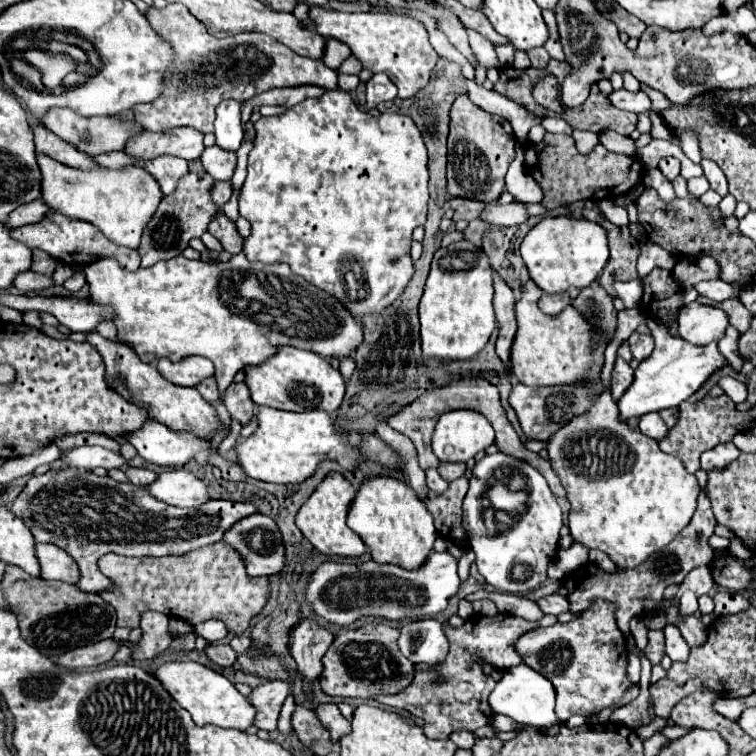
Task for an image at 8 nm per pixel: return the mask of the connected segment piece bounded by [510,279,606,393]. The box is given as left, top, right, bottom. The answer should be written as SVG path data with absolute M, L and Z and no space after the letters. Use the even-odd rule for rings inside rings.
M528 279L526 285L520 291L520 299L516 301L516 321L518 321L518 331L510 349L510 369L512 375L524 383L524 385L566 385L566 383L574 383L574 381L598 381L596 385L596 393L602 393L602 383L600 383L600 369L604 365L604 347L606 341L602 341L602 337L596 337L594 331L590 329L590 325L586 325L586 321L582 321L580 313L568 305L558 317L546 315L538 309L538 299L540 299L540 289L538 285ZM594 341L602 341L600 347L596 351L590 351L590 345Z

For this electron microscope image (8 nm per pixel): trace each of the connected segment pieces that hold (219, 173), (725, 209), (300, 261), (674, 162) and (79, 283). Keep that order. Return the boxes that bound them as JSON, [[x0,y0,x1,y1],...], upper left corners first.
[[200,145,236,181],[718,193,736,217],[240,89,428,317],[660,157,680,181],[64,269,86,293]]

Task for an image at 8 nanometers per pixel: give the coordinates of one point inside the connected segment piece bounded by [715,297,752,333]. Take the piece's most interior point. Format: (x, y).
(740, 317)

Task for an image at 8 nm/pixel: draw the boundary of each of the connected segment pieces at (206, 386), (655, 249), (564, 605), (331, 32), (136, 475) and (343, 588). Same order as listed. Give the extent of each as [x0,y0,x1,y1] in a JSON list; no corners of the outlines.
[[196,377,220,403],[638,241,676,277],[538,593,570,615],[310,7,438,99],[122,465,156,487],[306,551,460,627]]

